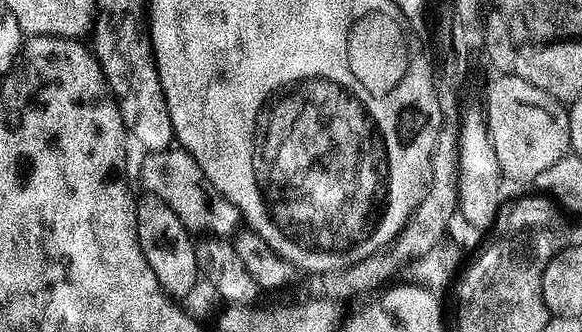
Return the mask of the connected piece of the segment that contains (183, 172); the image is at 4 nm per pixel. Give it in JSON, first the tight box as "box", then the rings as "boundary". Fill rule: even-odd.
{"box":[139,146,240,238],"boundary":[[[172,146],[163,152],[147,152],[144,157],[139,164],[142,191],[161,198],[161,202],[165,202],[165,206],[169,206],[169,210],[181,218],[188,232],[227,238],[240,227],[239,211],[220,192],[209,187],[201,166],[197,166],[195,159],[182,146]]]}

